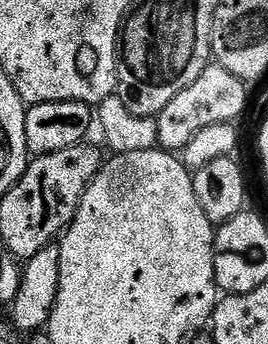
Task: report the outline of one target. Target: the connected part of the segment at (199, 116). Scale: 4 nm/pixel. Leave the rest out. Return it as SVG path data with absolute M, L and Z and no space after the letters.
M214 62L205 66L201 74L197 74L196 80L190 86L185 86L169 106L160 112L157 121L158 147L165 152L182 153L185 146L189 146L190 140L201 130L209 126L217 126L217 122L230 124L238 121L238 116L247 108L248 85L237 74L229 74L225 66Z

